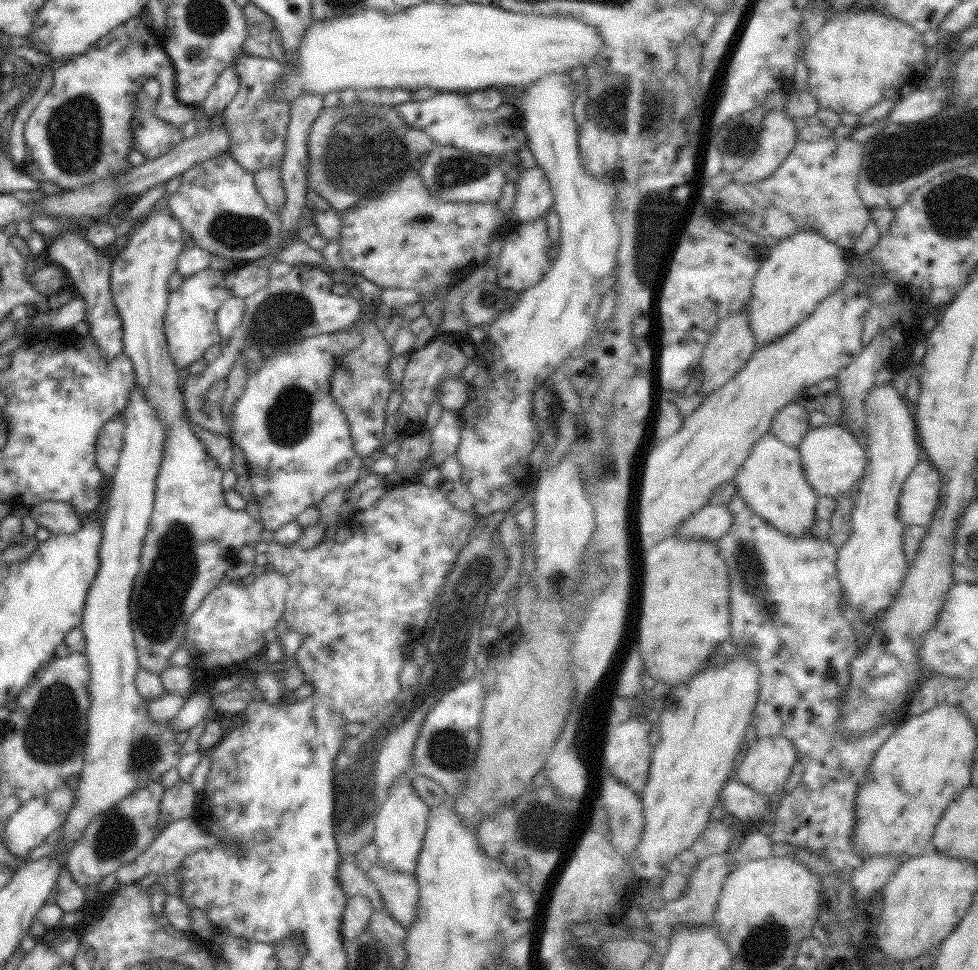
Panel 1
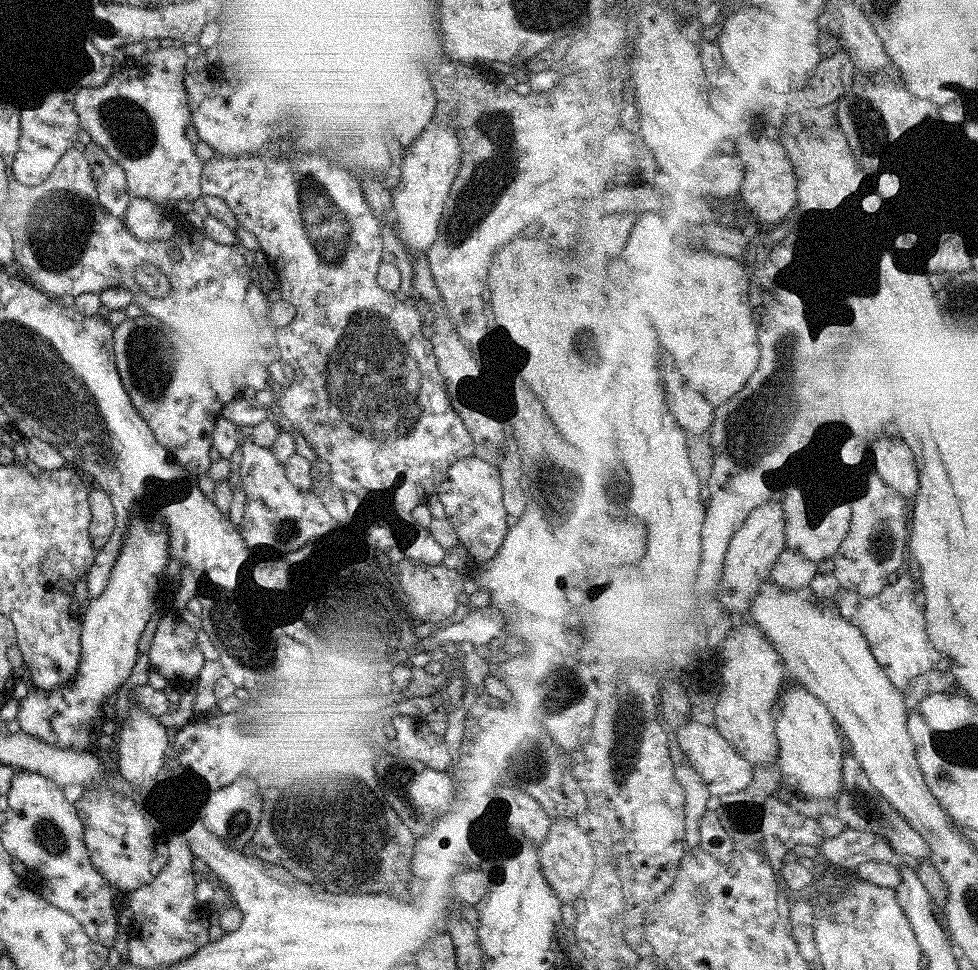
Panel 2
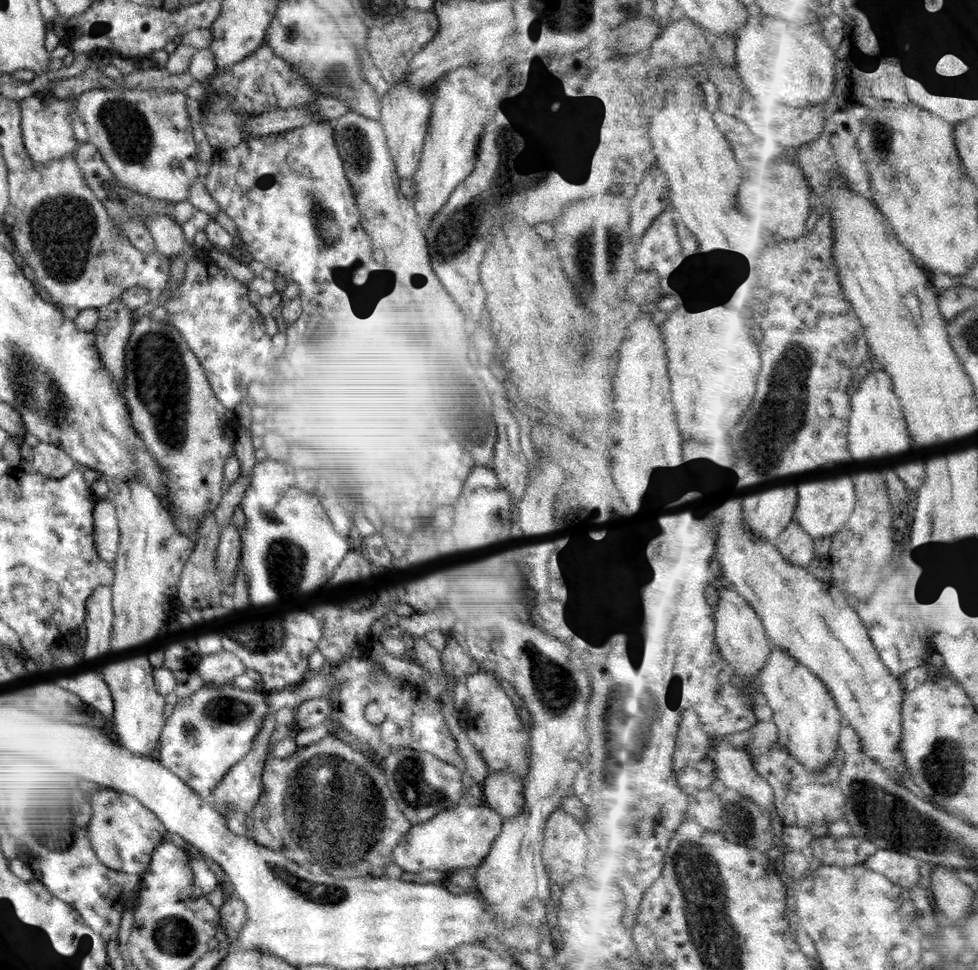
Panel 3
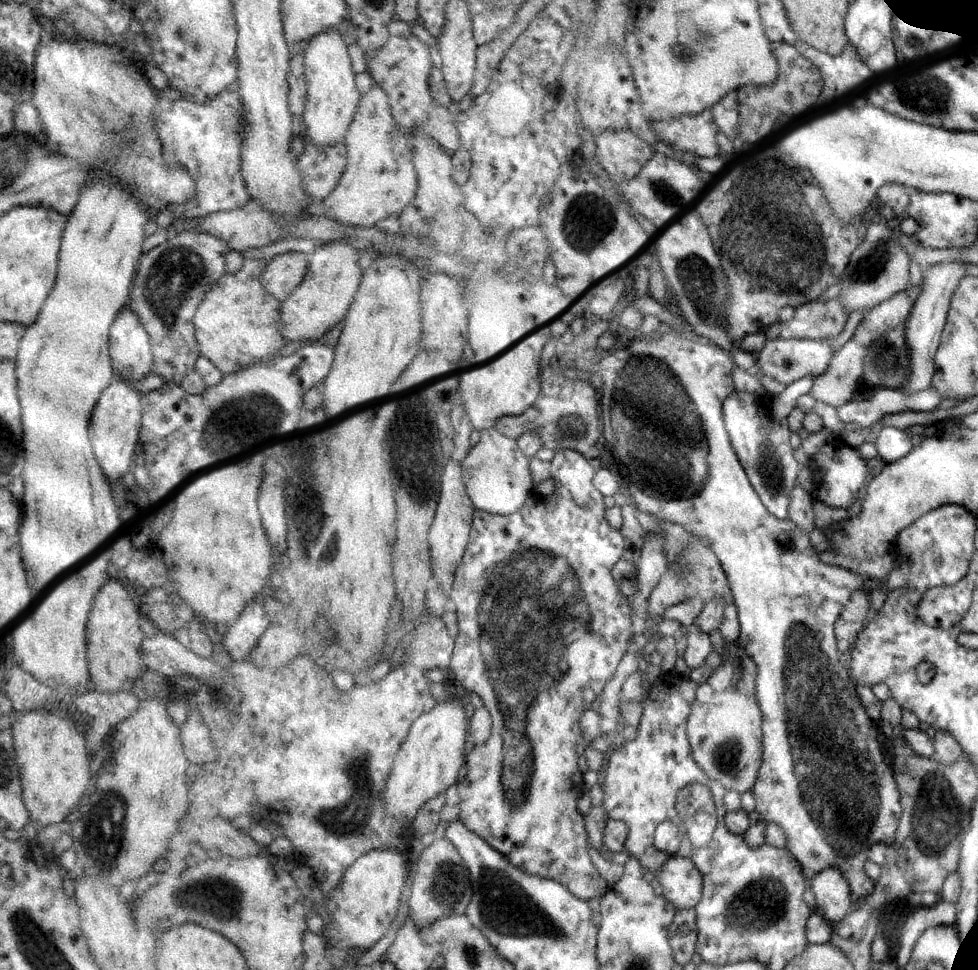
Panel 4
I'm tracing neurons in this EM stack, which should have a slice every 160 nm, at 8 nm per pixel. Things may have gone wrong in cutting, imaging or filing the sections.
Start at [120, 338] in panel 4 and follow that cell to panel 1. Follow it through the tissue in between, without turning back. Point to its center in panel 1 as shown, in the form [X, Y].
[921, 498]

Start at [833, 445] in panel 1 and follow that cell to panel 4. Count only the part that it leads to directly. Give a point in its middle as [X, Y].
[234, 324]

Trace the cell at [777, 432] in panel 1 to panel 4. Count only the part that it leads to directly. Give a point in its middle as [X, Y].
[281, 272]

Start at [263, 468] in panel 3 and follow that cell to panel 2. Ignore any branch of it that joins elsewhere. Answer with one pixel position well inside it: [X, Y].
[278, 519]

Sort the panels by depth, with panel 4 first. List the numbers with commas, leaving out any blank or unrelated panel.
4, 2, 3, 1

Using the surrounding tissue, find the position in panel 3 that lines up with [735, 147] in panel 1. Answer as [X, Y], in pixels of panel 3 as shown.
[739, 815]

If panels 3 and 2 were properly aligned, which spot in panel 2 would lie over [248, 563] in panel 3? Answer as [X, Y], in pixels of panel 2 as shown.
[241, 540]

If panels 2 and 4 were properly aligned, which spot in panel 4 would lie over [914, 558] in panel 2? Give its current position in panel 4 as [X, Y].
[150, 235]

